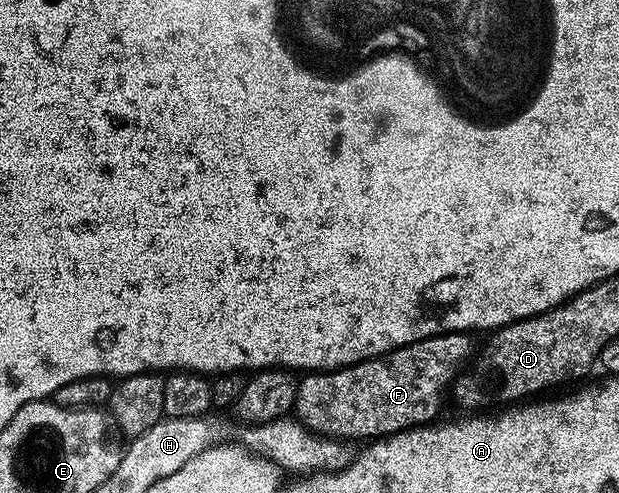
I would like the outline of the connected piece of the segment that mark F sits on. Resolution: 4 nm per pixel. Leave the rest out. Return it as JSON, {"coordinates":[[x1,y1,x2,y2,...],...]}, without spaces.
{"coordinates":[[471,332,466,333,439,333,433,337,427,337,421,341,415,341,409,345,403,345,397,349,391,349,389,353,383,353,380,357,374,357,370,361,359,361,356,365,347,365,345,369,330,369,327,371,312,371,299,378,298,399,294,410,295,420,301,421,308,429,320,434,322,437,335,437,337,439,349,439,348,437,368,437,367,439,383,439,393,433,403,433,405,429,415,429,427,426,435,422,436,416,440,413,440,404,444,397,440,393,447,394,457,380,460,368,472,357]]}

